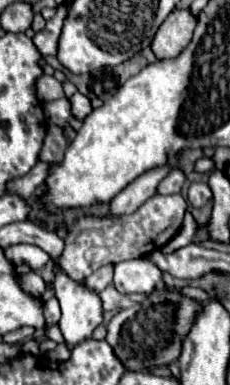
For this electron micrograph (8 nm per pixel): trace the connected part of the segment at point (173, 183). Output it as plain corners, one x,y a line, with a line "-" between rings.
175,169
175,171
171,171
171,173
169,173
161,183
159,183
157,193
161,193
161,195
179,193
181,187
183,187
183,183
185,183
185,173
179,171
179,169

